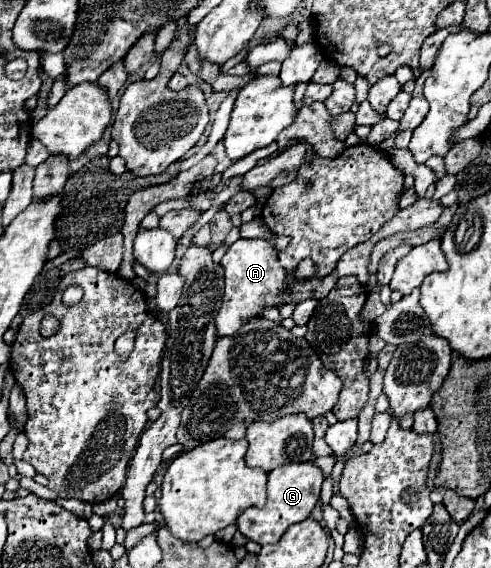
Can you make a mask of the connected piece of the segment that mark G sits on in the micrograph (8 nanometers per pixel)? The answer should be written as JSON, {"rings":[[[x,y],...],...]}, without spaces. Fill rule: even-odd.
{"rings":[[[290,462],[268,472],[268,504],[264,508],[248,508],[238,520],[238,530],[248,538],[264,544],[274,544],[282,538],[290,524],[302,522],[310,516],[312,508],[320,500],[320,486],[324,482],[320,466],[314,462]]]}

